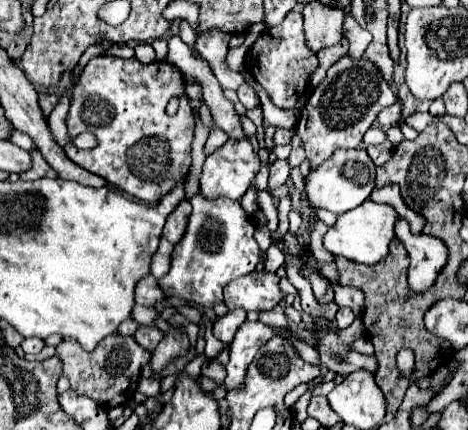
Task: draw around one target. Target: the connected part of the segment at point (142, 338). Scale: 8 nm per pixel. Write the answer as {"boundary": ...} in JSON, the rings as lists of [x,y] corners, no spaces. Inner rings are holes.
{"boundary":[[[143,325],[135,335],[135,341],[147,349],[147,351],[155,351],[155,347],[159,345],[159,339],[163,339],[163,331],[157,329],[157,327],[149,327],[149,325]]]}

